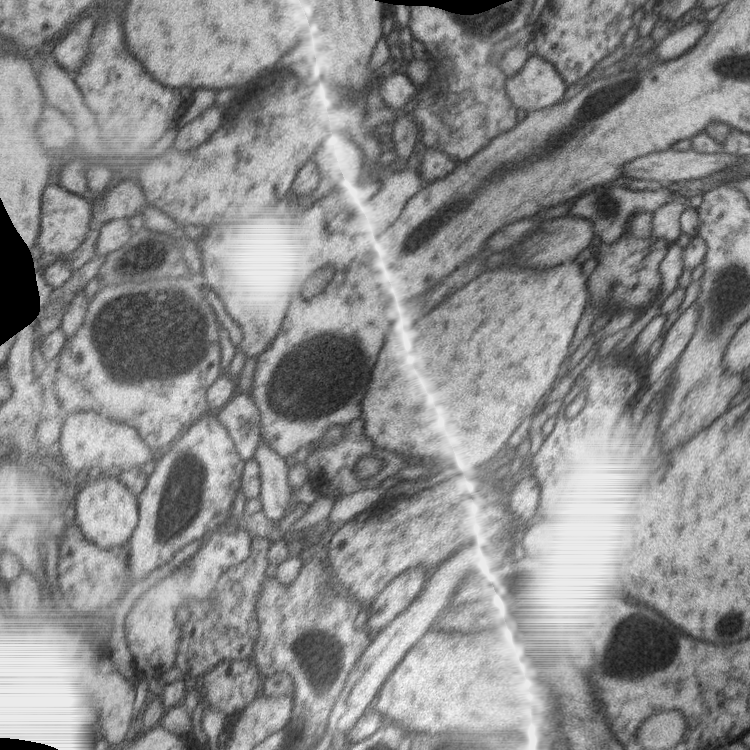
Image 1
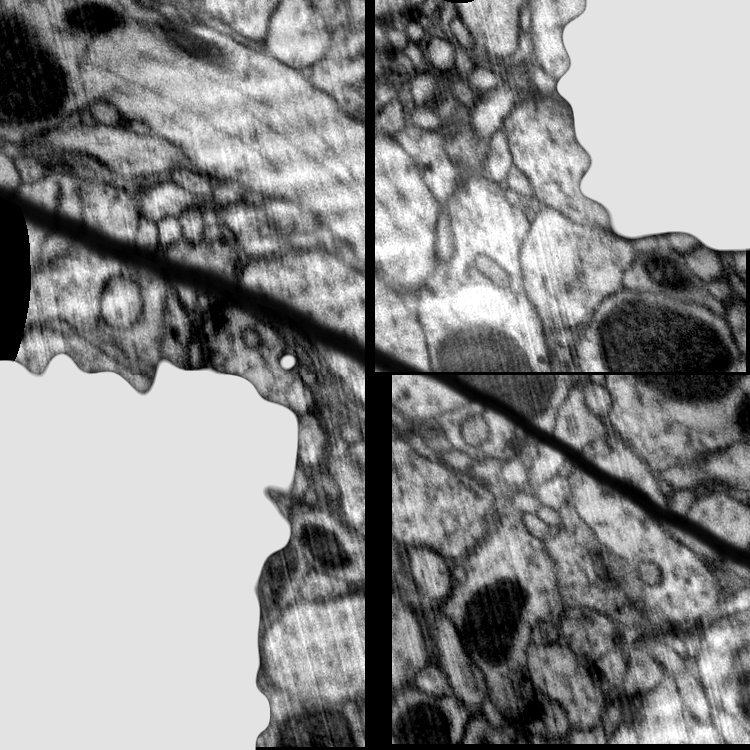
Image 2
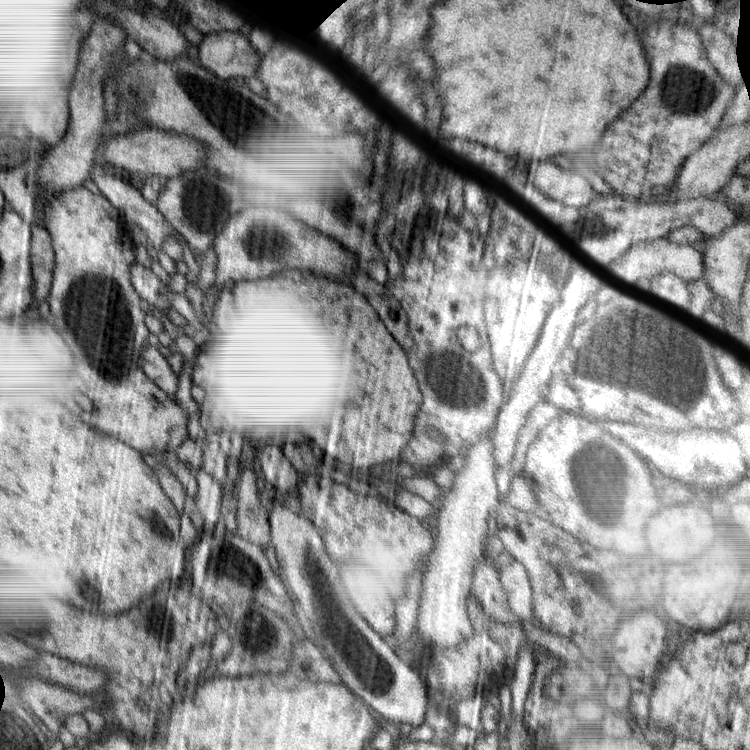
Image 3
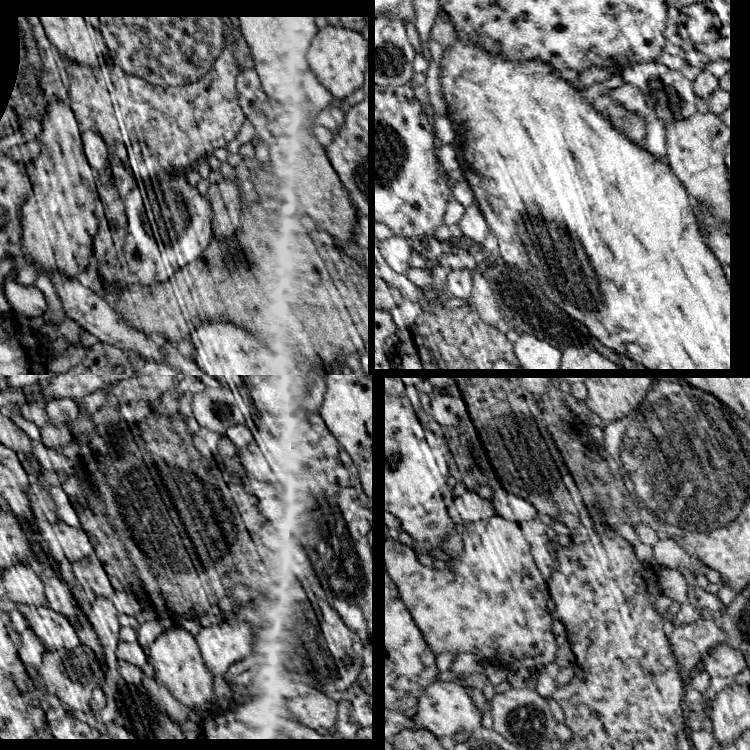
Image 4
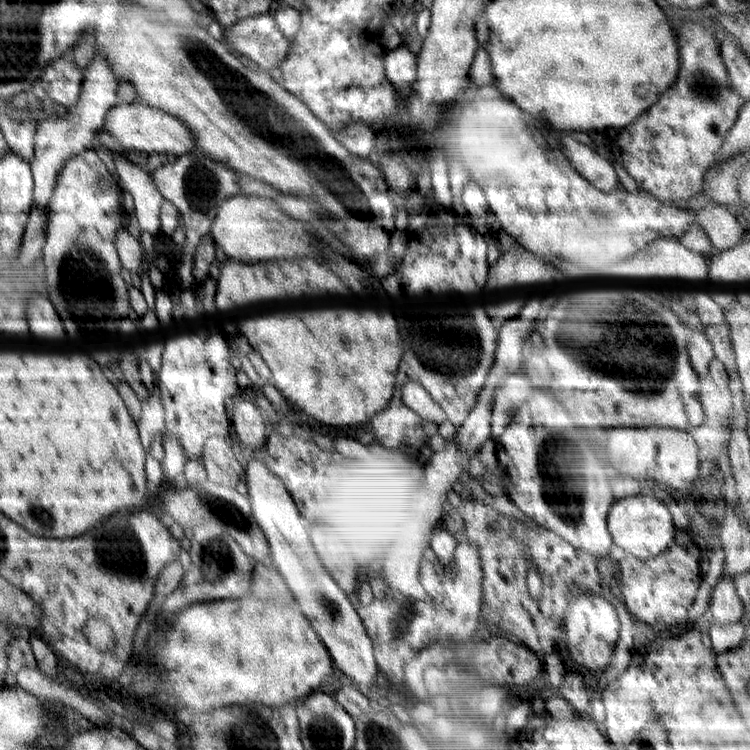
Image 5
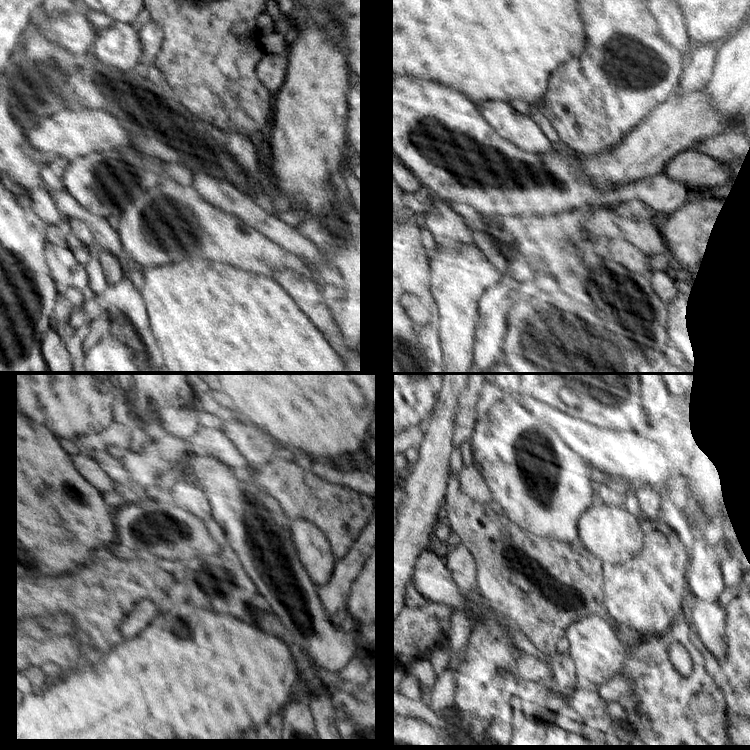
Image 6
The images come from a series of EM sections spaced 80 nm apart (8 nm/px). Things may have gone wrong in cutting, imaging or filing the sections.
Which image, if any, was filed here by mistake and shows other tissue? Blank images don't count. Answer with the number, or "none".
4

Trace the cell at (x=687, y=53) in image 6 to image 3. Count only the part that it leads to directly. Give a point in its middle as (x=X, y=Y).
(x=720, y=49)

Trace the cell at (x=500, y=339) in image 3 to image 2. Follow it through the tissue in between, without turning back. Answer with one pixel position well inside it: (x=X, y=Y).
(x=567, y=271)

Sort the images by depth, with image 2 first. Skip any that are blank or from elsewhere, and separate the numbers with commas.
2, 1, 5, 3, 6

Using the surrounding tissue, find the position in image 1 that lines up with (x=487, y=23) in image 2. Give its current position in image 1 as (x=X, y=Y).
(x=347, y=40)

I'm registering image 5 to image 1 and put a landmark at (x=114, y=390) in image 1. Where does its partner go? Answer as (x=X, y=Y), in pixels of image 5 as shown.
(x=645, y=402)

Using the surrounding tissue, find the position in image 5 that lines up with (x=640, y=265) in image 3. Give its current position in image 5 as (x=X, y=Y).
(x=658, y=269)

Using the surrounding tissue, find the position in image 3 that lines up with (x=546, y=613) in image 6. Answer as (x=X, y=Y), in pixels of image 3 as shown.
(x=602, y=624)

